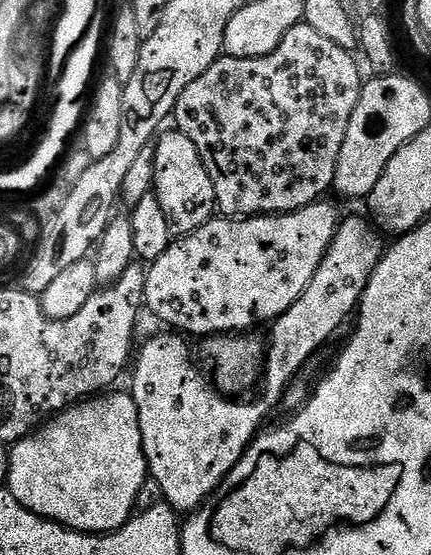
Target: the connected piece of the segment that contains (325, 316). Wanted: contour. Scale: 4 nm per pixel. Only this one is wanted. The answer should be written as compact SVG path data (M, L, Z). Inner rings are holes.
M357 215L351 216L350 219L349 216L342 218L319 269L315 269L315 277L311 277L311 285L307 285L299 301L295 301L295 305L291 305L287 313L283 313L271 324L273 332L267 335L267 362L263 372L265 392L262 393L261 399L241 403L245 401L222 395L207 378L206 372L193 364L193 355L180 334L165 333L169 335L157 335L154 339L147 340L142 347L140 344L131 363L131 394L135 401L135 409L139 413L139 429L143 437L149 475L152 482L154 479L161 490L160 498L173 506L174 511L192 513L217 490L218 485L243 457L250 443L257 438L263 427L261 422L269 415L269 407L275 406L276 403L278 406L284 400L285 390L304 372L301 370L304 369L305 362L344 325L348 315L350 318L356 312L371 273L375 273L382 255L387 250L387 243L381 239L385 240L382 232L368 218L360 219Z

